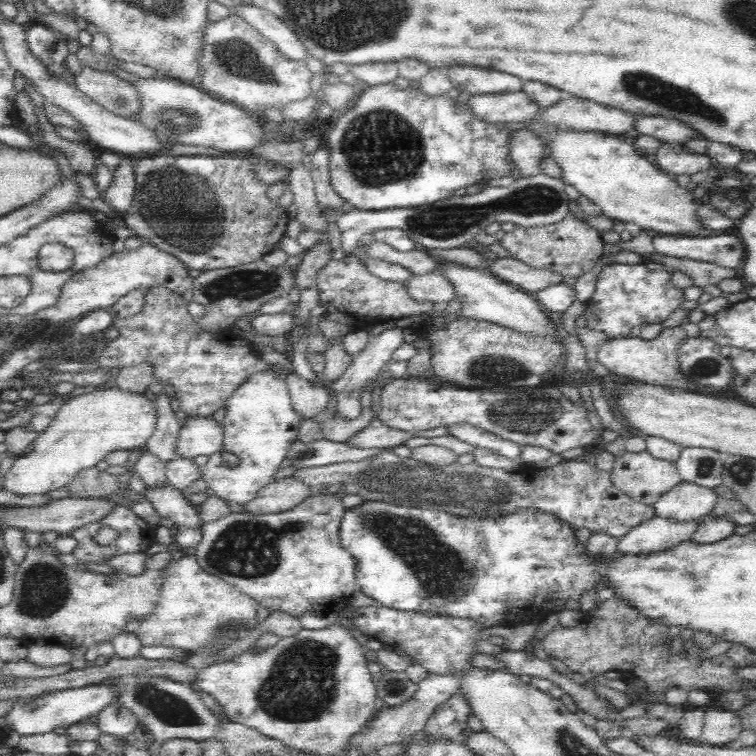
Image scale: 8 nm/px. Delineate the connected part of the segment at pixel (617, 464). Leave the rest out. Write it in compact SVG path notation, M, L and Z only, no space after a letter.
M624 450L624 453L619 454L614 460L610 474L613 485L619 491L624 492L630 499L640 501L640 503L650 505L650 507L653 507L665 492L683 481L675 464L660 460L645 450L640 452Z

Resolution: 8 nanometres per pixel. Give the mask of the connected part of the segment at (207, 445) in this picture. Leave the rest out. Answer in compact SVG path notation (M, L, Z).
M193 418L178 430L174 453L192 460L196 456L210 456L222 448L222 423L208 418Z

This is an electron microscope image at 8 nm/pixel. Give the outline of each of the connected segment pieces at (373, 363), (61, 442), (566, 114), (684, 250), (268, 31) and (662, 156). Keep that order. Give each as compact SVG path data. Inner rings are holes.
M395 327L389 330L384 330L376 336L369 336L366 346L355 355L353 361L345 371L333 381L333 392L338 400L337 413L344 418L358 418L361 413L360 407L360 393L363 391L362 386L366 381L372 380L378 375L378 371L388 361L392 359L392 354L404 342L402 336L402 328Z
M117 387L79 390L62 405L48 430L33 441L34 450L18 456L6 478L4 490L12 494L46 494L68 484L82 468L92 468L112 451L143 449L157 423L154 402L142 393Z
M572 96L548 110L541 110L540 117L546 125L556 125L582 132L592 130L619 137L628 134L638 126L637 116L631 113Z
M732 234L715 236L658 235L652 240L655 254L710 262L722 268L739 269L745 259L745 246Z
M234 4L230 14L238 15L265 40L272 42L284 57L302 62L307 56L305 46L294 30L288 28L278 17L250 4Z
M661 143L656 155L655 166L666 175L692 176L706 171L713 165L711 158L705 155L688 153L680 145Z

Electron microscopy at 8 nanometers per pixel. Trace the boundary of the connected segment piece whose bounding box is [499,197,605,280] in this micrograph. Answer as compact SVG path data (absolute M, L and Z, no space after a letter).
M586 197L577 199L577 212L568 210L568 214L552 224L544 226L508 226L507 233L499 242L508 250L510 257L519 260L528 266L550 270L567 276L571 280L577 279L585 272L590 271L603 256L605 244L602 235L594 227L588 225L586 216L600 216L602 209Z

